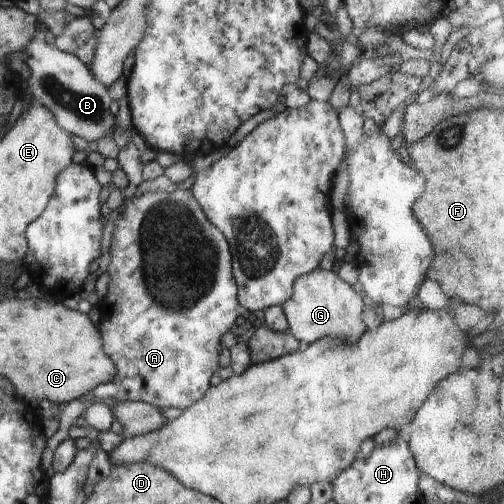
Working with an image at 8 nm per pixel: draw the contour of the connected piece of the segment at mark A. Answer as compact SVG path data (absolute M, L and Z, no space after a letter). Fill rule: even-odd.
M128 186L120 190L123 192L125 205L119 217L114 221L111 247L109 249L110 254L112 254L112 260L110 260L110 264L107 267L109 283L106 296L104 297L104 302L108 304L104 310L108 310L111 313L104 314L102 316L104 319L100 320L100 328L104 328L103 339L105 352L114 361L115 367L118 369L118 374L112 382L100 385L97 394L92 392L89 397L76 399L71 405L73 406L74 413L81 415L87 411L87 402L90 404L100 403L113 407L118 403L142 401L159 409L180 408L184 410L186 407L190 407L192 403L196 403L202 399L206 392L210 390L212 374L218 370L220 338L230 330L230 326L234 324L234 320L238 316L246 317L246 314L249 314L249 318L251 318L252 314L251 312L246 312L246 308L240 306L240 302L238 302L238 289L233 275L232 255L230 254L227 240L224 238L222 232L208 220L208 216L203 211L203 207L199 204L199 201L195 199L195 193L191 189L176 189L171 193L167 193L166 191L145 192L137 196L134 195L133 197Z

